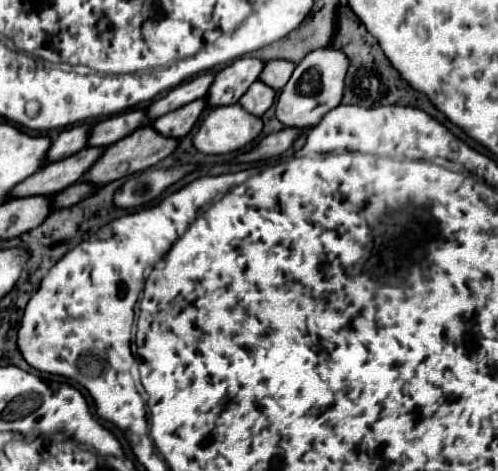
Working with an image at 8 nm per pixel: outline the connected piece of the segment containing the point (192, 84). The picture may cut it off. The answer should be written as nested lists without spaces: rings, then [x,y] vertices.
[[[205,72],[205,74],[201,74],[201,76],[193,78],[193,80],[187,80],[187,82],[179,84],[179,86],[175,86],[175,88],[171,88],[163,98],[155,100],[147,110],[155,118],[159,118],[159,116],[163,116],[163,114],[167,114],[171,110],[177,110],[177,108],[185,106],[187,102],[203,98],[211,88],[213,78],[215,78],[215,72]]]

